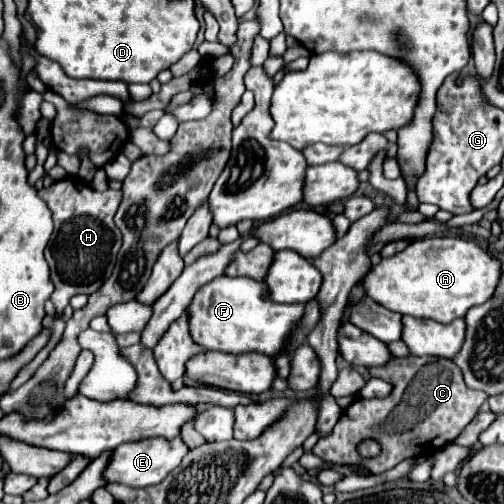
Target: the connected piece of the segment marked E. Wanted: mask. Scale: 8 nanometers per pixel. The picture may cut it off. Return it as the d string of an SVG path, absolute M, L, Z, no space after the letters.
M180 437L168 441L168 439L142 439L142 441L132 441L132 443L122 443L118 445L110 461L104 469L104 479L108 483L122 483L128 487L148 487L160 483L174 467L178 467L178 461L188 453L188 447Z

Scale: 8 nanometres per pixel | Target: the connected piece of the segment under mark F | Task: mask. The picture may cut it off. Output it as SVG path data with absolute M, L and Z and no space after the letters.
M218 277L204 285L190 307L190 335L208 351L224 353L264 353L270 357L280 355L296 329L302 327L306 305L282 305L270 299L268 285L250 281L246 277Z

